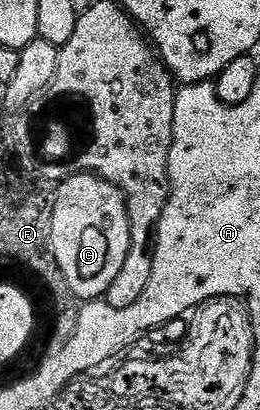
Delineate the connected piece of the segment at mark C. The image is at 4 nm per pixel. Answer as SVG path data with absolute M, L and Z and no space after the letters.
M95 173L77 174L62 180L54 191L54 218L51 228L52 250L62 270L66 287L73 296L85 302L106 295L114 278L121 272L131 245L131 223L128 221L127 201L120 188L96 176Z

